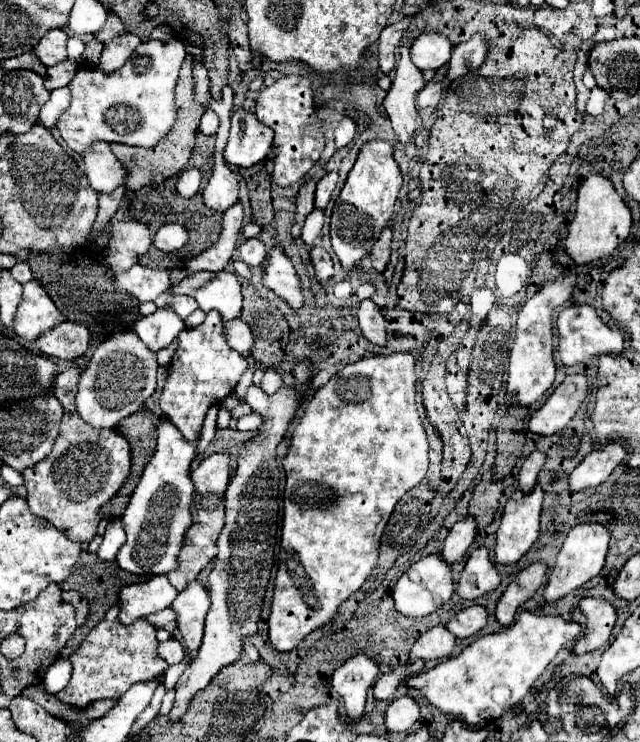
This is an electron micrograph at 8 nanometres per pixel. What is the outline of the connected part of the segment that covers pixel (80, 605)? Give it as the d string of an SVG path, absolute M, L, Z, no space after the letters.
M73 590L71 592L61 592L61 598L75 608L75 620L77 620L77 626L81 626L87 618L87 612L89 612L87 600L79 592L73 592Z

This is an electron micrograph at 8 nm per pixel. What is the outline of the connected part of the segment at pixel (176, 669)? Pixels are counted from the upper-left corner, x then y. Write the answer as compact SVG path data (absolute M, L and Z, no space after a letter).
M187 662L177 664L177 666L169 666L169 668L165 670L165 680L163 680L163 684L165 684L167 690L171 690L171 688L177 684L177 680L179 680L179 676L183 674L185 666L187 666Z

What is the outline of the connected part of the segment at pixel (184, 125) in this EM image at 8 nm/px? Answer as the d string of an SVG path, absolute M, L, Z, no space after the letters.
M191 54L185 56L181 76L179 76L179 82L177 82L177 88L175 88L175 94L177 94L177 120L173 124L173 130L165 138L161 138L161 142L153 148L135 148L135 146L127 146L127 144L111 144L111 152L115 154L115 158L119 158L119 162L129 172L129 178L127 178L127 184L125 184L129 192L141 190L143 186L165 182L167 178L179 174L185 168L185 164L187 164L187 160L193 152L199 118L203 116L205 110L203 110L203 106L195 106L195 100L193 100L191 58L193 58Z

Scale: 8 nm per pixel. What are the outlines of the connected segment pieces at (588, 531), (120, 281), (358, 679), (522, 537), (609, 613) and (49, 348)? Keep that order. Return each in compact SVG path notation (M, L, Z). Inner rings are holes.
M591 522L591 524L579 524L573 526L563 542L563 548L557 556L557 564L549 576L547 588L545 588L545 600L547 602L557 602L559 598L563 598L565 594L573 592L575 588L583 586L585 582L589 582L591 578L595 578L605 564L605 556L607 556L607 546L609 546L609 530L599 524L599 522Z
M133 266L129 272L119 272L113 276L115 286L135 296L139 302L151 302L161 292L171 288L167 270L153 270L145 266Z
M357 654L345 660L331 676L333 690L343 698L345 714L349 720L357 722L365 710L367 690L375 684L379 674L373 658L365 654Z
M537 484L533 492L513 492L505 504L501 526L497 530L495 562L515 564L539 536L543 492Z
M583 598L579 602L587 622L585 622L585 630L581 632L581 636L575 642L573 652L575 654L585 654L585 652L593 652L599 646L603 646L609 636L611 630L617 622L617 610L603 598Z
M63 322L53 330L45 332L35 340L35 346L45 356L61 358L61 360L77 360L87 352L91 340L91 332L81 324Z

